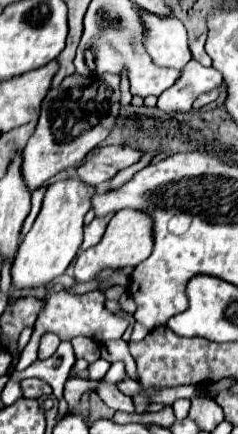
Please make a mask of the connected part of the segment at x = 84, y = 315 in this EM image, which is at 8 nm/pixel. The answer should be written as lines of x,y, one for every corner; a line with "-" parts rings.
64,290
62,292
50,292
44,298
44,308
40,310
38,320
34,324
34,334
32,334
30,342
26,344
26,348
22,350
22,356
20,356
20,362
18,362
16,370
22,372
30,364
36,362
38,342
40,342
44,332
54,332
62,340
72,340
74,336
90,336
90,338
98,338
98,342
106,342
106,340
122,338
126,328
128,328
128,320
126,318
120,318
120,316
108,312
104,306
98,304
98,290
82,294
82,296
72,296
72,294
64,292

